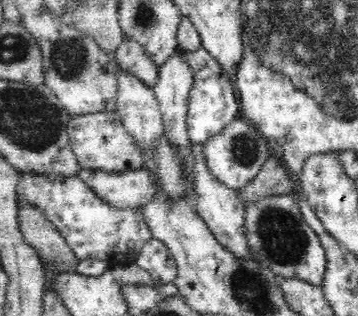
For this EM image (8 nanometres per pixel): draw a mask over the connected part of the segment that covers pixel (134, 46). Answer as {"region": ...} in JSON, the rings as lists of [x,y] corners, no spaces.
{"region":[[[124,37],[124,41],[119,45],[114,55],[113,63],[121,72],[134,75],[151,88],[158,80],[159,69],[145,54],[142,45],[139,45],[134,39]]]}

